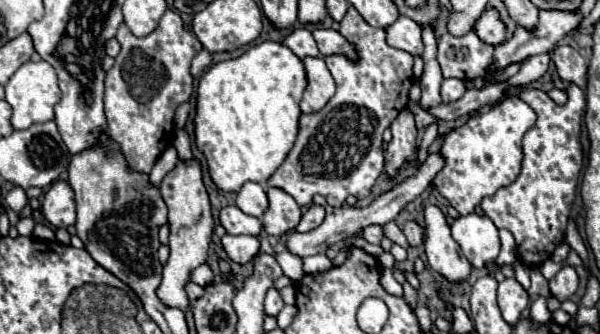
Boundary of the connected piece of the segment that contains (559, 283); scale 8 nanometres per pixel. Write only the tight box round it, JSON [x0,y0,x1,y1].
[548,266,578,302]

